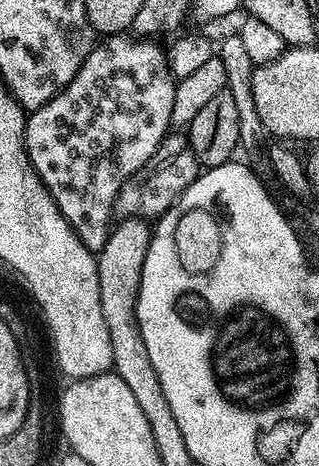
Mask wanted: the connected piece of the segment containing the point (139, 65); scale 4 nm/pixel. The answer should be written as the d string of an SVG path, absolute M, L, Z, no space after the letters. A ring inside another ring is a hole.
M116 34L99 41L93 52L84 60L80 72L76 72L76 76L72 76L69 84L56 97L42 105L39 110L33 111L26 120L26 151L40 176L40 180L48 188L52 200L56 200L60 212L66 217L68 224L76 232L76 236L80 236L83 244L95 252L102 250L108 240L112 229L112 219L115 217L113 214L116 214L118 194L122 191L122 186L153 156L158 150L158 145L160 145L163 138L167 137L168 131L171 129L170 116L172 114L172 100L174 99L176 82L168 67L167 51L163 47L161 50L157 46L159 44L157 41L134 38L130 40L129 38L131 37L126 34Z

